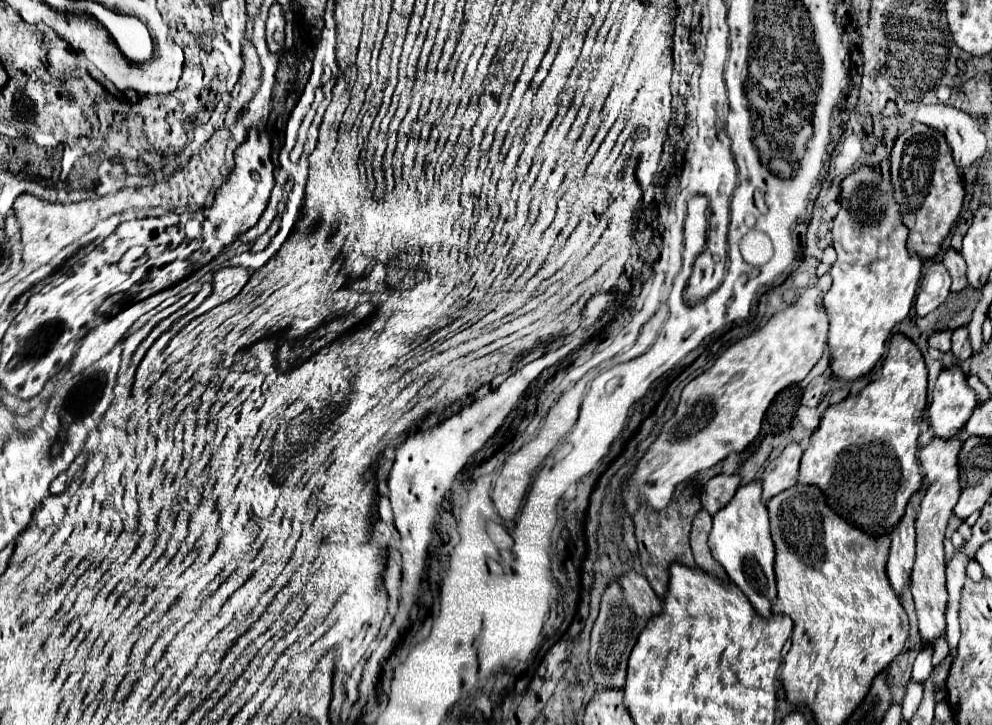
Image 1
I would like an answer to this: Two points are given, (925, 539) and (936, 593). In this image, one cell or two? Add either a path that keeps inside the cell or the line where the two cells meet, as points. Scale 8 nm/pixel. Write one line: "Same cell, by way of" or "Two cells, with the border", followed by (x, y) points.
Same cell, by way of (928, 581)

